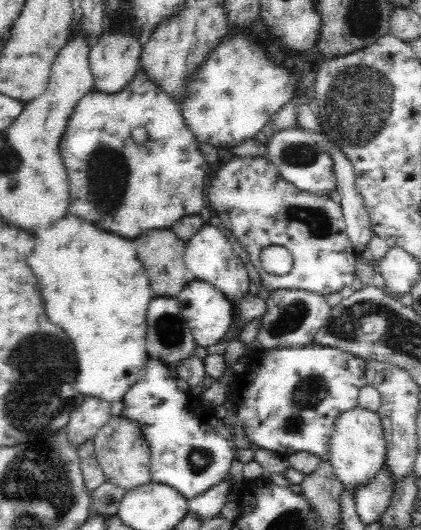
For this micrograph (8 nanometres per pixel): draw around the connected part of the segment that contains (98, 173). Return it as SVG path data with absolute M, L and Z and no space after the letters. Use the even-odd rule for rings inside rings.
M142 68L119 92L104 93L92 87L76 101L60 136L59 153L69 184L67 212L100 229L134 240L142 232L170 229L183 216L203 214L204 182L210 164L204 158L200 143L186 126L179 104L160 85L152 84ZM134 130L144 130L146 138L136 142L132 137Z

